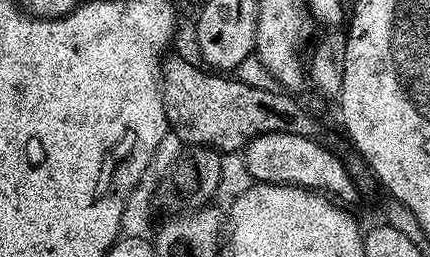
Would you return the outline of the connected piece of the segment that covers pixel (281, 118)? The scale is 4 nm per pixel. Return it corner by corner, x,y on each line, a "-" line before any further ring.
174,54
162,61
159,93
163,96
167,123
173,136
184,140
187,146
213,148
220,154
238,153
246,148
250,140
261,134
288,132
311,136
314,133
314,122
291,97
294,95
274,87
249,86
238,78
226,80
223,76
226,75
204,70

